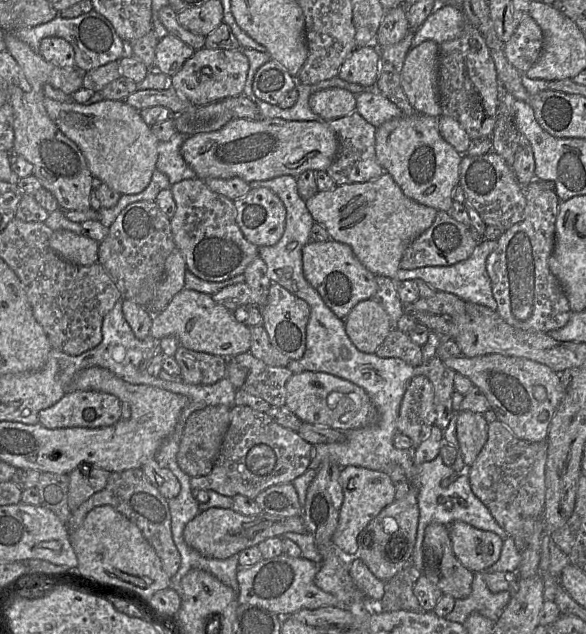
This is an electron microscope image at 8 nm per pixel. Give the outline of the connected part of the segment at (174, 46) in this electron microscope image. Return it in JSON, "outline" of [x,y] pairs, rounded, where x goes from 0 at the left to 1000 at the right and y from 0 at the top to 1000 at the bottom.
{"outline":[[[294,54],[276,55],[266,79],[263,109],[285,120],[299,118],[333,79]]]}

